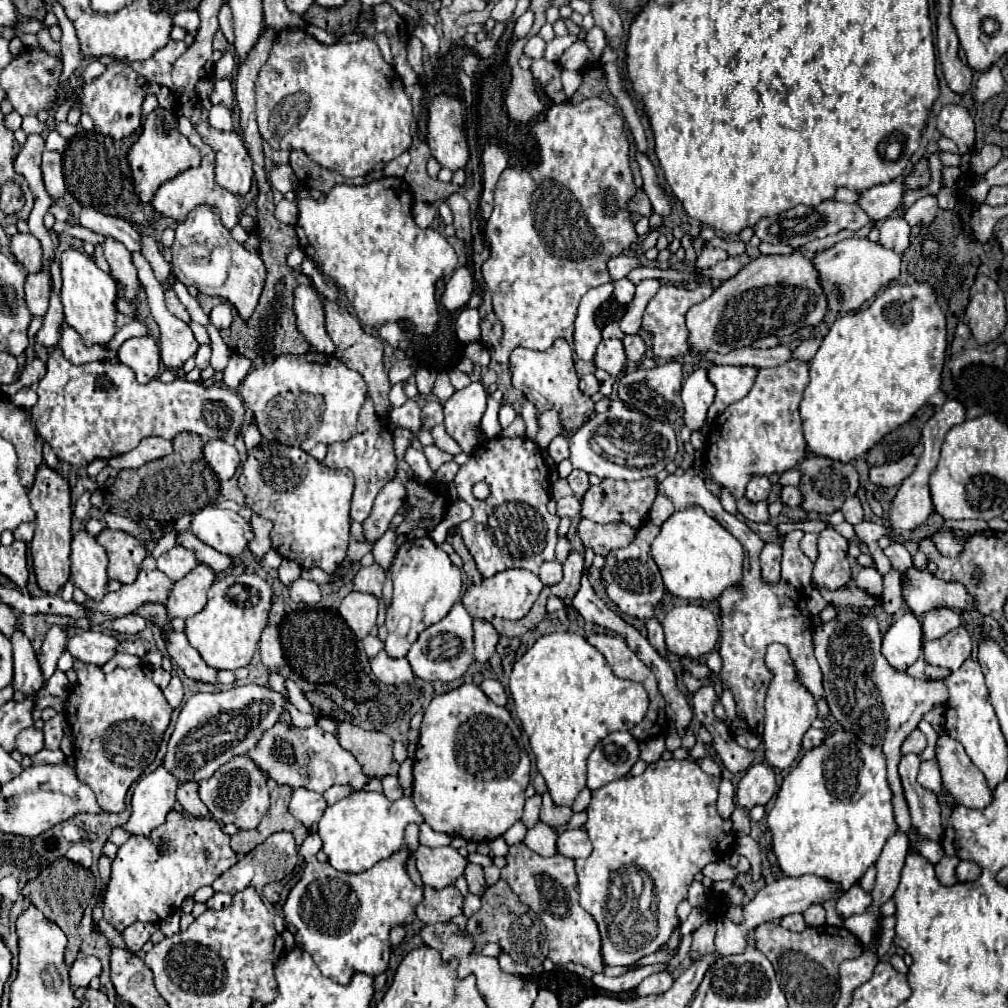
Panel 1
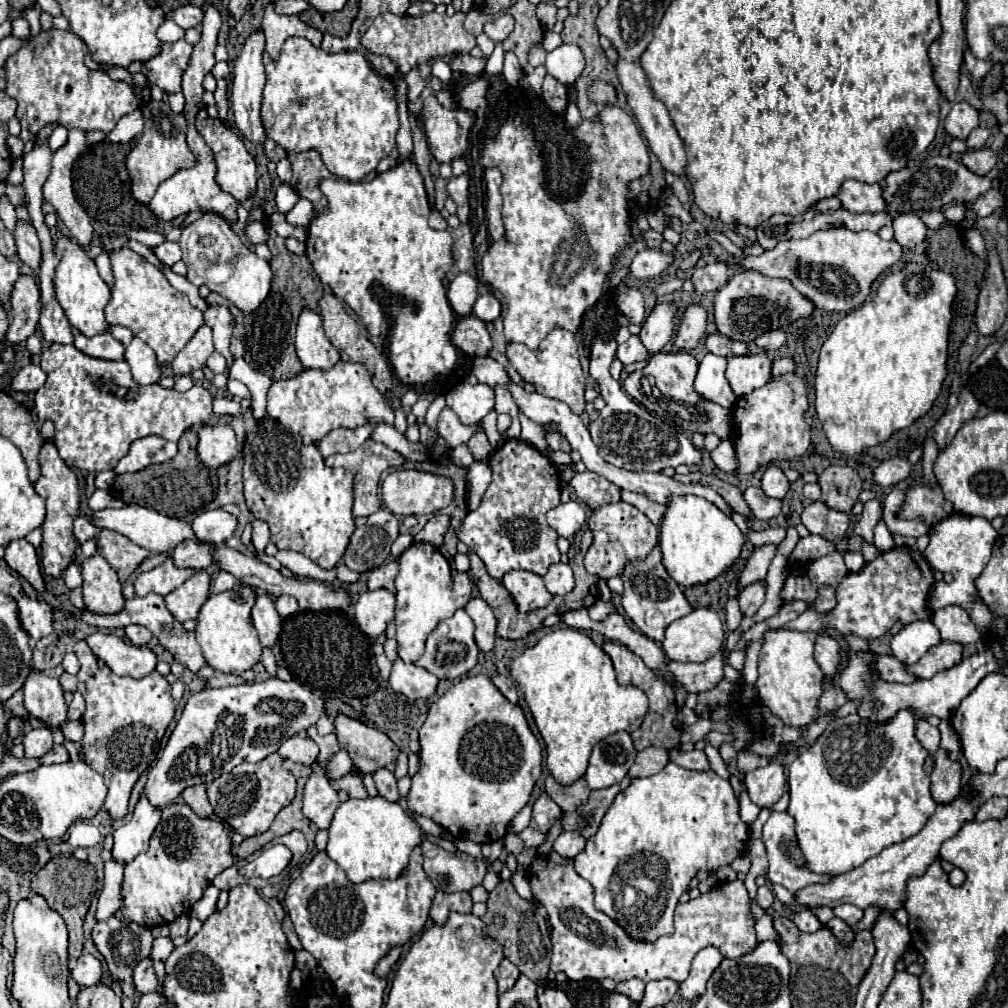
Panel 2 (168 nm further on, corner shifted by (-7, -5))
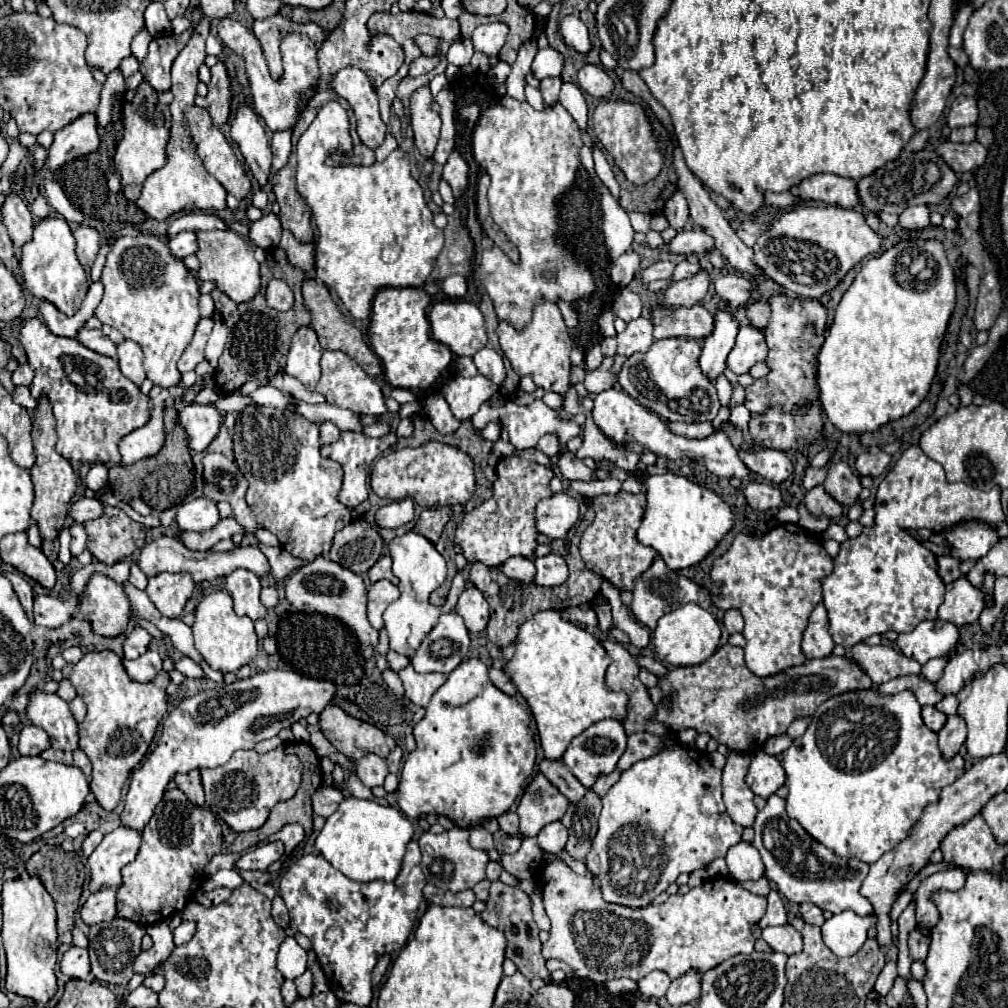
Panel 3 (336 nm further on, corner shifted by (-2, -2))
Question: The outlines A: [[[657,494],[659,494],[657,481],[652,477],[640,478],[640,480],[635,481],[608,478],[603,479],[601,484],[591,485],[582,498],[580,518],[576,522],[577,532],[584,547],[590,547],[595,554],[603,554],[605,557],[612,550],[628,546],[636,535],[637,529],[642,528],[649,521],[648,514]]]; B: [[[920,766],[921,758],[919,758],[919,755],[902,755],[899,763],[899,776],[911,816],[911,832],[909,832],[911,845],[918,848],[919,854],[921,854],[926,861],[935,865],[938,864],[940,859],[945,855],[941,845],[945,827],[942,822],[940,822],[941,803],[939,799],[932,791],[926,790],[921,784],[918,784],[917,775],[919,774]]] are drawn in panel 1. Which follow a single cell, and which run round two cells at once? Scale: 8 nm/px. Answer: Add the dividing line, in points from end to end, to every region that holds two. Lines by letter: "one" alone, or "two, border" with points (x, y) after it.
A: two, border (580, 518), (586, 517), (597, 523), (622, 521), (636, 529)
B: two, border (911, 829), (922, 838), (940, 843)

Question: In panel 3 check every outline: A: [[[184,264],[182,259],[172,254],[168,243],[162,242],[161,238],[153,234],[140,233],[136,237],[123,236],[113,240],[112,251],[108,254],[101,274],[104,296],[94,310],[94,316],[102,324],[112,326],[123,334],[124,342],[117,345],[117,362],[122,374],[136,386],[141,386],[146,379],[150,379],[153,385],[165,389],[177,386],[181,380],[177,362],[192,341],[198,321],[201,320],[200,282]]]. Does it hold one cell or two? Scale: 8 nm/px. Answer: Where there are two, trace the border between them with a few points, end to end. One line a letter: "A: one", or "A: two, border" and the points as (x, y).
A: two, border (125, 339), (132, 339), (141, 347), (143, 353), (142, 365), (147, 378)

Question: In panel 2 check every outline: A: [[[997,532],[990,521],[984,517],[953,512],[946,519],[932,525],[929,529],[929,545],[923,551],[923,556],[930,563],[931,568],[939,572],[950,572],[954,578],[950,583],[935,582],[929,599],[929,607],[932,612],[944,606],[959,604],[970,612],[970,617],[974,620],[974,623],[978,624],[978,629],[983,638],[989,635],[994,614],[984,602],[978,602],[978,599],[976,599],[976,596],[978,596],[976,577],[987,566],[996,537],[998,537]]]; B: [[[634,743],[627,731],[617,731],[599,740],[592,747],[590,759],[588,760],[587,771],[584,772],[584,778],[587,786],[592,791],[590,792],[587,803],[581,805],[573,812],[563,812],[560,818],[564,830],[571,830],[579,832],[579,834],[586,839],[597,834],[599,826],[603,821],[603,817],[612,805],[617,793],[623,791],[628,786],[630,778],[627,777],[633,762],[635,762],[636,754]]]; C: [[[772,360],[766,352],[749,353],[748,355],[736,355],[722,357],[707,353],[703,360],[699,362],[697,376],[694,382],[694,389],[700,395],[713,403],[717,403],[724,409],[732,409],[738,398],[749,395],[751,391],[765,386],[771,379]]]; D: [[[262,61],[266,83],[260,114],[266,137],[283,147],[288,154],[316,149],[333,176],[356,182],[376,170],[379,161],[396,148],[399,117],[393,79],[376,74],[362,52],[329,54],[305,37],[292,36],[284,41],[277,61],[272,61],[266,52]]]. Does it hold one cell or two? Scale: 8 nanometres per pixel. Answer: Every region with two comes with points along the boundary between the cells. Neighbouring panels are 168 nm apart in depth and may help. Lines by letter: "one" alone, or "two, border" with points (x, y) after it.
A: one
B: two, border (626, 777), (608, 787), (592, 790)
C: two, border (728, 358), (725, 376), (737, 398)
D: one

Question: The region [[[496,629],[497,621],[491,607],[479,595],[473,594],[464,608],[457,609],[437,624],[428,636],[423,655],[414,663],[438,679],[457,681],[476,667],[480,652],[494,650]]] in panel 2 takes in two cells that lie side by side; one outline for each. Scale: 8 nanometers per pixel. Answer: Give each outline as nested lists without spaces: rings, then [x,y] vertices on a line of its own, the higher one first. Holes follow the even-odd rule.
[[[473,594],[464,611],[474,621],[474,638],[480,652],[494,650],[497,621],[488,603],[479,595]]]
[[[464,608],[457,609],[448,619],[443,619],[430,633],[426,641],[424,653],[414,661],[416,665],[427,669],[438,679],[457,681],[462,676],[468,675],[470,669],[476,667],[480,649],[474,638],[474,621],[467,615]]]

